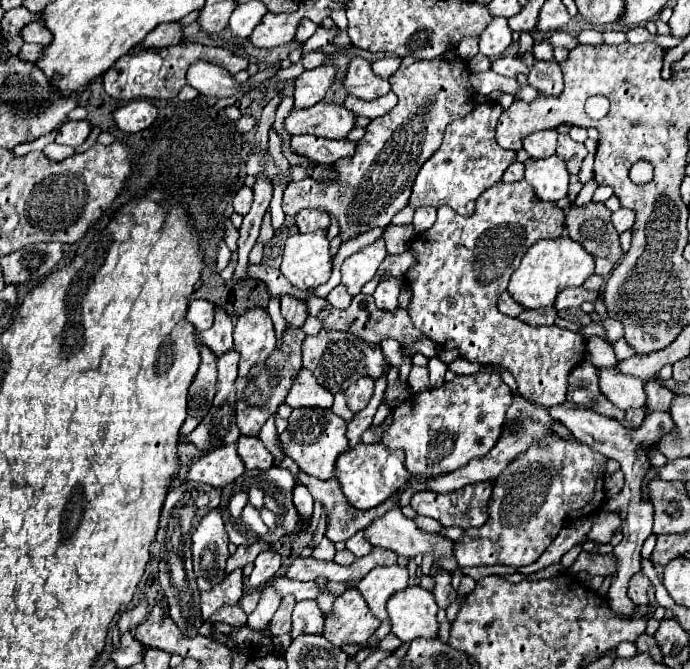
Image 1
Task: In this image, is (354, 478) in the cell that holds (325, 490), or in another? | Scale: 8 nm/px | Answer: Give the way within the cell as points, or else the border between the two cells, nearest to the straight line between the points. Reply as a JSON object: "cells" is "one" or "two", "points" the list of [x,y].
{"cells":"two","points":[[335,477],[339,480],[340,490],[345,494],[349,503],[358,510],[368,511],[369,509],[374,509],[381,506],[381,503],[388,499]]}

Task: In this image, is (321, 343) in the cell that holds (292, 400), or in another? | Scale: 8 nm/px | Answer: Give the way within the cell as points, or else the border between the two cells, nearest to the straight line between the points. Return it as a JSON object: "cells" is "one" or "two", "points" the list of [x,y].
{"cells":"two","points":[[302,368],[307,368],[311,373],[313,373],[314,378],[317,380],[317,383],[321,385],[321,387],[328,389],[332,394],[334,394]]}

